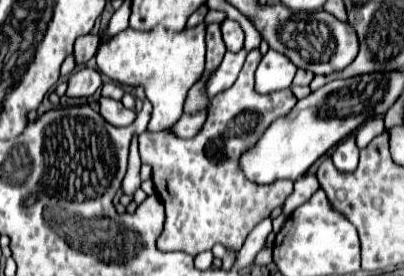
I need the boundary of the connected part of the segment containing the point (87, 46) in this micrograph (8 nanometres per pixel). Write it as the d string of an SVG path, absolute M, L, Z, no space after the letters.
M83 35L75 41L75 59L77 59L77 65L85 65L89 61L89 57L95 55L95 51L99 49L99 35Z

